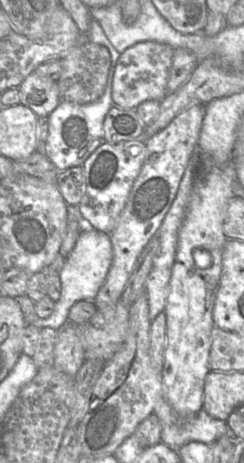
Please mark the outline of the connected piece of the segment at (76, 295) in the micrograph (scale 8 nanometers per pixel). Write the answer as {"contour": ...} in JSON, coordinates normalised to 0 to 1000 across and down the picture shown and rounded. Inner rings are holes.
{"contour":[[[393,495],[332,499],[311,527],[270,557],[254,581],[242,587],[242,600],[250,607],[250,635],[246,644],[225,652],[221,670],[209,680],[193,687],[139,689],[131,695],[111,695],[111,700],[131,700],[156,708],[209,706],[238,713],[254,700],[279,693],[279,676],[299,657],[320,650],[369,648],[385,650],[410,620],[418,618],[443,583],[459,566],[459,527],[451,516],[451,505],[402,499]]]}

